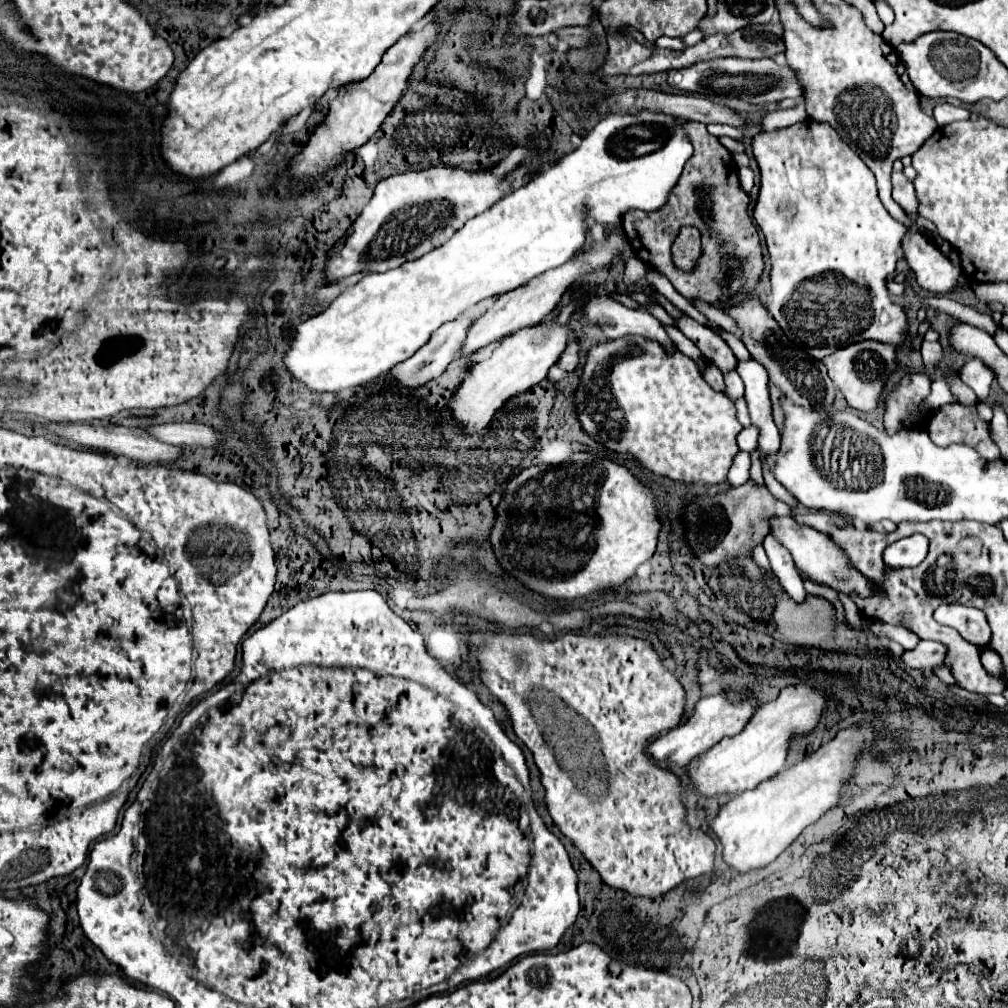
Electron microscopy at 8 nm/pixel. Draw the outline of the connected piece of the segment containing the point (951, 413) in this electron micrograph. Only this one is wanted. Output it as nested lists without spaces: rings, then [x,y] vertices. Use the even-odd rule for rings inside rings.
[[[944,405],[940,413],[930,419],[928,435],[940,447],[964,443],[976,449],[984,459],[1000,457],[1000,451],[996,449],[996,445],[992,445],[992,439],[988,437],[988,423],[980,419],[976,405]]]

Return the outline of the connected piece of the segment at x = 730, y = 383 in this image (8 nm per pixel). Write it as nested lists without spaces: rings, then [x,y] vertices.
[[[728,371],[724,375],[724,381],[726,381],[726,387],[728,387],[728,397],[732,401],[744,395],[744,383],[742,383],[742,379],[740,379],[740,375],[736,371]]]

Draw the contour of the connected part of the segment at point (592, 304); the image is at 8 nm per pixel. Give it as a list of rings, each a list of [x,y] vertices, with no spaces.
[[[588,297],[584,315],[604,331],[606,339],[640,335],[658,341],[668,353],[678,351],[664,325],[644,309],[630,309],[610,297]]]

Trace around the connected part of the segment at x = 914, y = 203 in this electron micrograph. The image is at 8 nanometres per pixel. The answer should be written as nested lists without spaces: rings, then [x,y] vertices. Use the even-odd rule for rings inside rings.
[[[892,173],[892,197],[894,201],[908,213],[908,215],[918,215],[918,197],[914,191],[914,185],[910,179],[906,179],[904,173]]]

